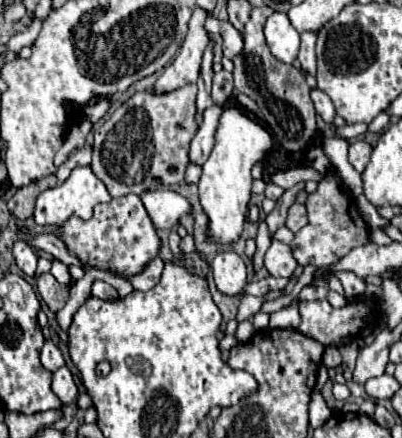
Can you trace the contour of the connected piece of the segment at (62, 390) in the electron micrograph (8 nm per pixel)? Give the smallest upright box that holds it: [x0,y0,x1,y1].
[53,366,77,404]

